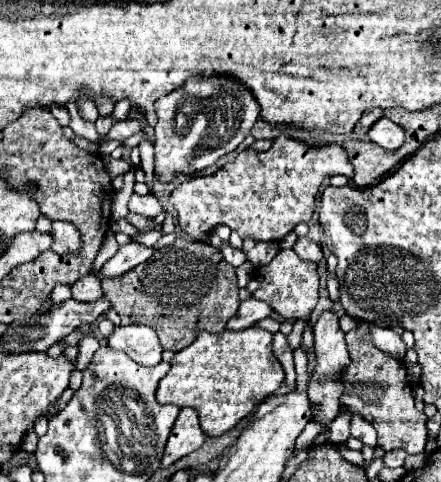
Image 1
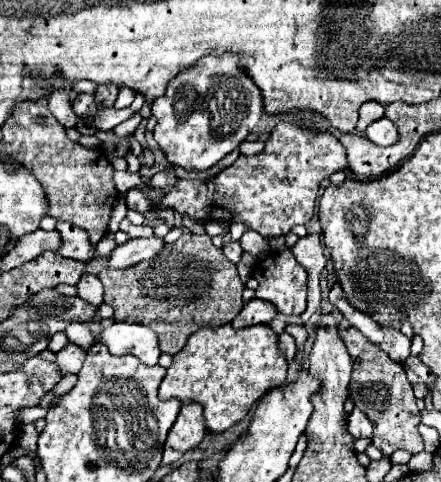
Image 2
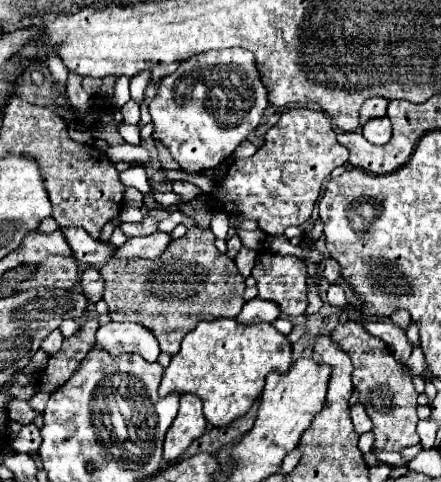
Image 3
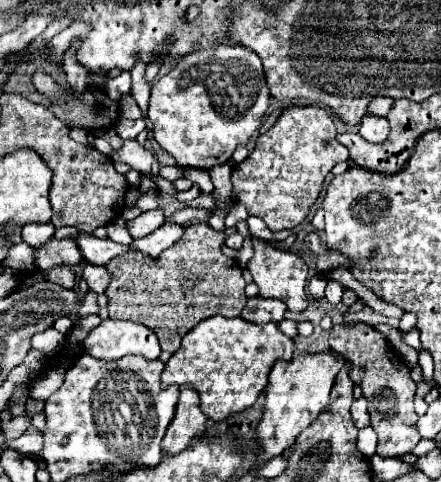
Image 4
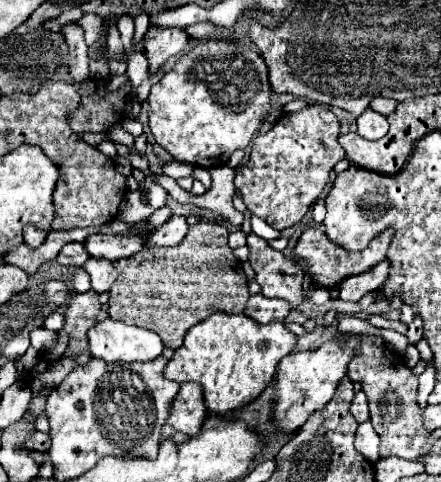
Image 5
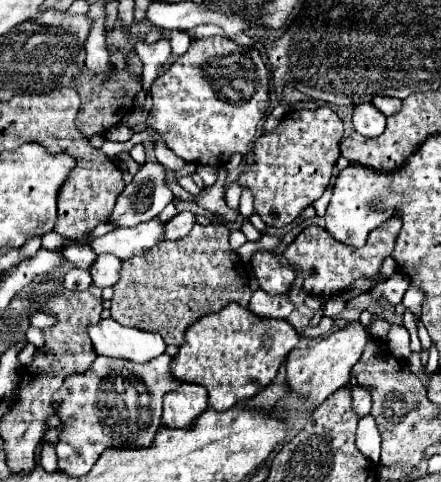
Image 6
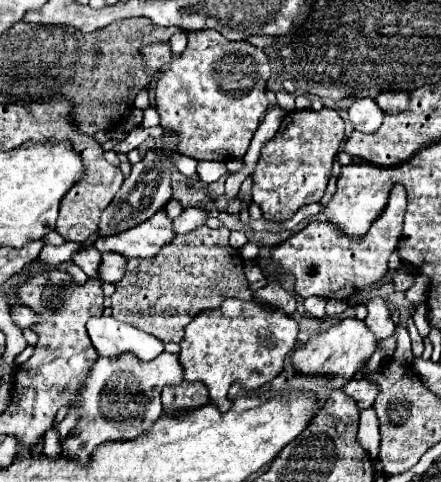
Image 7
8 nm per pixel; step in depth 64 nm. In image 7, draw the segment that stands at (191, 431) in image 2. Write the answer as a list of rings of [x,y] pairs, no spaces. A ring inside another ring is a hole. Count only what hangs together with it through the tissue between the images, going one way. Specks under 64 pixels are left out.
[[[182,382],[180,386],[166,386],[162,390],[162,406],[166,414],[178,414],[180,410],[196,410],[208,402],[210,402],[208,390],[200,382],[194,384]]]

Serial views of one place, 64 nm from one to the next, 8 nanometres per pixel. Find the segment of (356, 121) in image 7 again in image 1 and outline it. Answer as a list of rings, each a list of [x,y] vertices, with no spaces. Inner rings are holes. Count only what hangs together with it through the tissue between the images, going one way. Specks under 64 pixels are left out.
[[[380,118],[380,120],[372,126],[372,130],[368,132],[368,138],[370,138],[372,142],[376,142],[378,146],[382,146],[384,150],[396,150],[396,148],[400,148],[400,146],[404,144],[404,140],[406,140],[404,130],[402,130],[398,124],[394,124],[392,120],[388,120],[388,118]]]

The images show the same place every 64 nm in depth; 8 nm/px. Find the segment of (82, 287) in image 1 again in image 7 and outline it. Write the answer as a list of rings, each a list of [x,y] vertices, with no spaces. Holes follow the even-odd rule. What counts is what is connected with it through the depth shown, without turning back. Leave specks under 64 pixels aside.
[[[104,254],[100,262],[100,282],[102,284],[116,284],[124,276],[126,258],[120,254]]]

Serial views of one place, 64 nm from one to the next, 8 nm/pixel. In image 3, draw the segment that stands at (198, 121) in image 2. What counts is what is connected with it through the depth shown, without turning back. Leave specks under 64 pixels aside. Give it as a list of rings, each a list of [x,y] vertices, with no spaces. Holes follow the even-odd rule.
[[[242,48],[228,50],[210,50],[196,54],[192,60],[180,64],[180,68],[166,76],[156,90],[154,100],[150,102],[150,116],[154,122],[154,138],[158,138],[172,154],[182,169],[190,172],[202,172],[204,168],[214,168],[224,162],[240,142],[244,142],[250,132],[262,122],[264,110],[268,106],[264,84],[260,82],[252,52]]]

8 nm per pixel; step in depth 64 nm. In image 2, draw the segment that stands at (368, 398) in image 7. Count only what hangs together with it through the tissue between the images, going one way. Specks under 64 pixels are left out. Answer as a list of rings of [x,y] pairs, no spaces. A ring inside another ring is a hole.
[[[354,408],[352,414],[348,416],[348,432],[352,432],[354,438],[368,438],[368,440],[372,440],[372,422],[364,416],[364,412]]]

